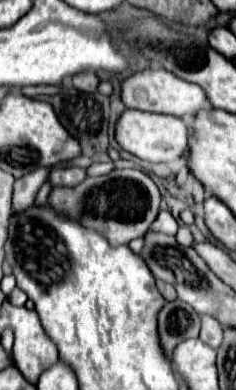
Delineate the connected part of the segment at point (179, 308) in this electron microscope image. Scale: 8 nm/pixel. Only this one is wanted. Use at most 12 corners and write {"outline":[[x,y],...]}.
{"outline":[[182,300],[158,312],[166,358],[200,332],[200,316]]}

